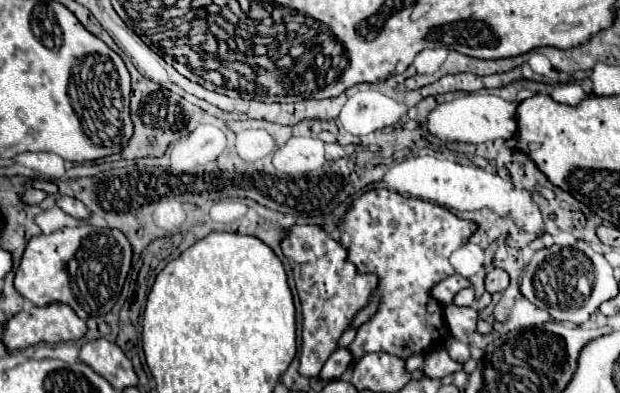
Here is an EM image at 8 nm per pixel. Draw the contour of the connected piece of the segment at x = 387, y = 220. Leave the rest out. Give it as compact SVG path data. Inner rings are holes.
M371 189L347 207L337 229L341 231L339 243L347 249L347 259L357 267L357 273L375 273L379 277L379 283L373 289L373 297L379 299L379 309L357 329L353 343L347 347L353 355L353 363L357 363L365 353L373 351L385 351L407 359L411 355L429 353L433 343L445 343L449 339L449 331L443 321L443 307L431 297L431 289L455 273L453 265L449 263L449 255L477 231L477 225L469 219L459 219L441 205L423 199L409 199L389 189Z

